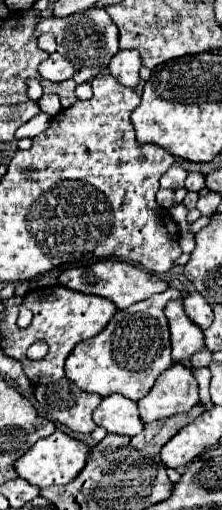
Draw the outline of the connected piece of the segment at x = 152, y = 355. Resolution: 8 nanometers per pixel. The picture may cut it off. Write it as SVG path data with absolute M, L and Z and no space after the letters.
M167 288L145 302L137 302L125 310L115 312L111 322L95 338L89 338L73 348L65 362L65 376L85 392L95 392L99 396L121 394L129 400L141 400L147 396L157 376L167 370L171 360L169 326L163 308L169 300L181 298L181 292Z

